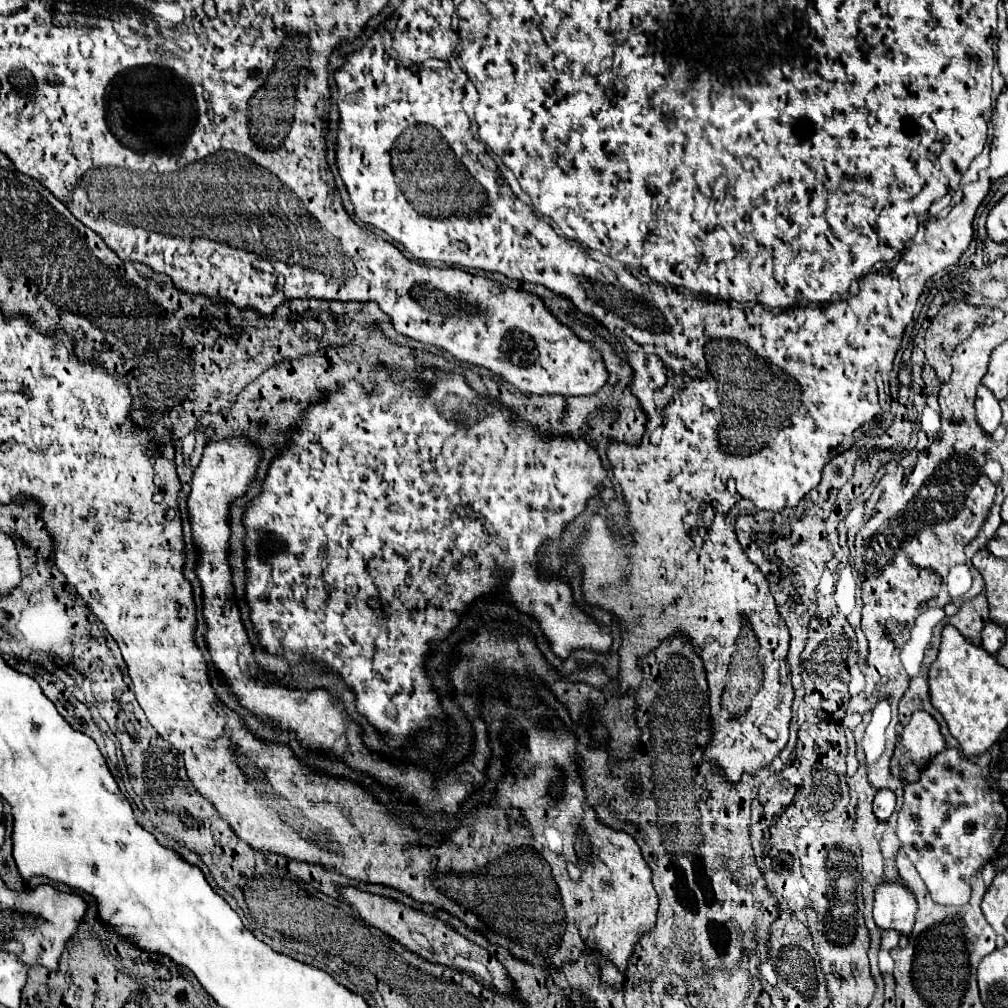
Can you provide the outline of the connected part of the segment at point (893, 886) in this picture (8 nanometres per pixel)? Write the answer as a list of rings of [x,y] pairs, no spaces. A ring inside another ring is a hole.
[[[885,880],[875,888],[873,918],[881,930],[893,928],[901,934],[909,934],[915,924],[917,910],[917,898],[903,880]]]

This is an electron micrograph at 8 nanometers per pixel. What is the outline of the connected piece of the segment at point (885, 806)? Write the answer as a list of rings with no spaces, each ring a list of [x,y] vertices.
[[[887,788],[879,790],[875,794],[875,800],[873,800],[873,812],[879,820],[887,820],[891,814],[893,814],[893,808],[895,808],[895,794]]]

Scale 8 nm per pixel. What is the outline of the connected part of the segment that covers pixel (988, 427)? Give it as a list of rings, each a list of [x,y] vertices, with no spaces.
[[[983,384],[977,390],[975,408],[977,408],[979,426],[987,434],[993,434],[997,430],[997,426],[1001,424],[1001,408],[999,408],[999,400],[995,398],[995,394],[987,386],[983,386]]]

